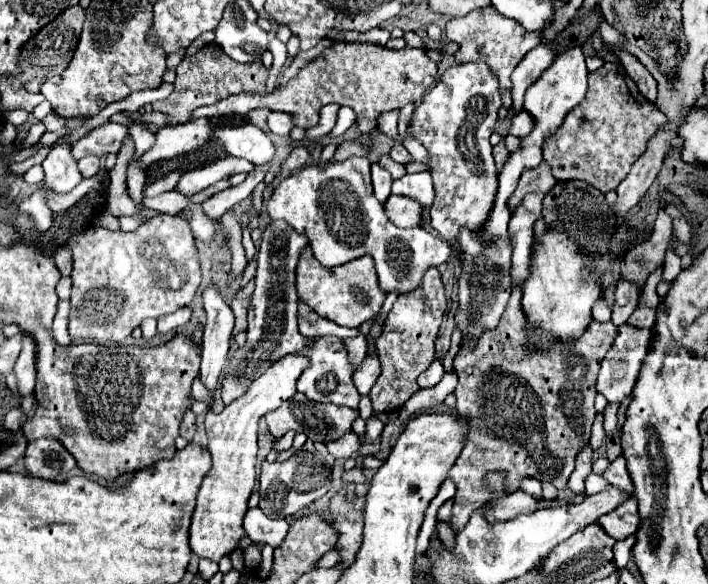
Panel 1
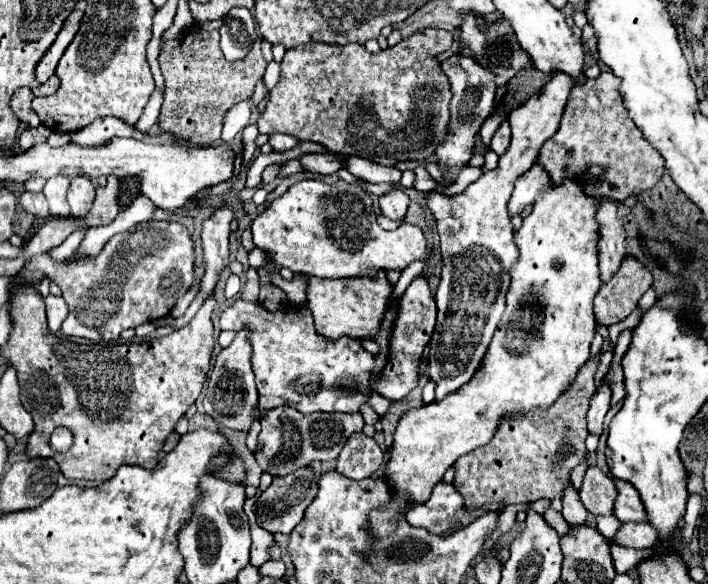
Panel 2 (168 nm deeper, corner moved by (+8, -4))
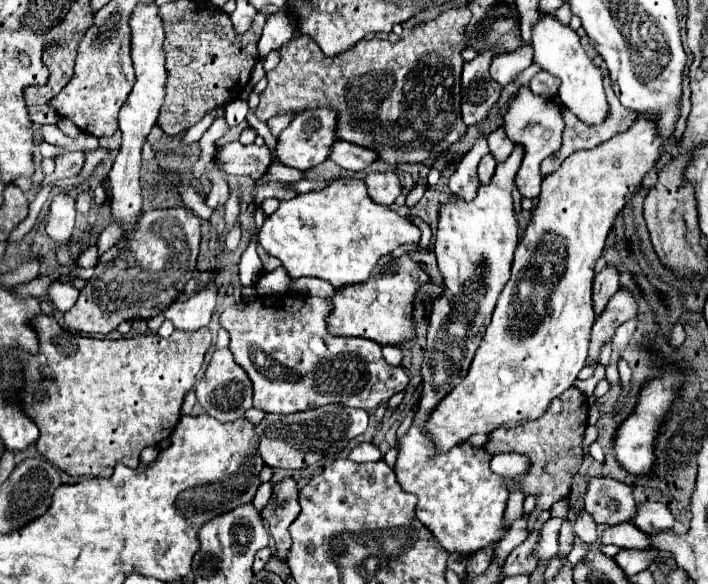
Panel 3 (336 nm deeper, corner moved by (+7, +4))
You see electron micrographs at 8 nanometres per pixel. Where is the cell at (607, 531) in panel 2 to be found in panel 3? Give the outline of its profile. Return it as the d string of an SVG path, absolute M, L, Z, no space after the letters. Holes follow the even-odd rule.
M622 523L622 527L606 527L602 533L604 545L618 545L620 549L656 549L642 531L632 523Z

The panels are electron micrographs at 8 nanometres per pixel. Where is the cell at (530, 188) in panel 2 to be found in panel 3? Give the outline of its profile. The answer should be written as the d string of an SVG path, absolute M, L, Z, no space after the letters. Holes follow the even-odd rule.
M520 87L516 91L516 95L510 99L508 103L508 111L504 113L504 133L506 137L514 143L514 145L522 145L524 149L524 157L522 157L522 165L516 173L516 187L520 191L522 197L536 197L540 193L540 163L542 159L554 155L560 147L562 141L562 129L564 129L564 119L562 119L562 111L560 105L556 103L554 97L546 97L546 95L534 95L530 91L530 87Z

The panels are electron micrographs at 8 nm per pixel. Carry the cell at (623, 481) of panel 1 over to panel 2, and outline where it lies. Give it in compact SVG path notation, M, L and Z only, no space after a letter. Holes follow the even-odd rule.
M613 479L615 487L617 487L617 499L615 499L615 507L613 507L613 515L621 521L621 523L629 523L629 521L645 521L645 511L643 511L643 503L639 499L639 493L635 491L635 487L623 479Z

